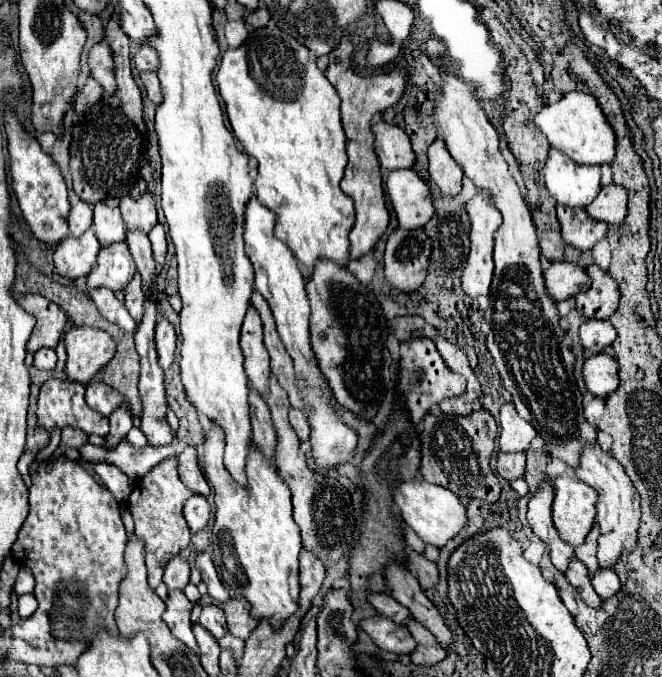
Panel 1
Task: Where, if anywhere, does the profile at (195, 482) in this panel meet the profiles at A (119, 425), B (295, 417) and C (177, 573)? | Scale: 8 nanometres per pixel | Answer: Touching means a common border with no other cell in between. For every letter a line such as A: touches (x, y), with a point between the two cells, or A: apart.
A: apart
B: apart
C: apart

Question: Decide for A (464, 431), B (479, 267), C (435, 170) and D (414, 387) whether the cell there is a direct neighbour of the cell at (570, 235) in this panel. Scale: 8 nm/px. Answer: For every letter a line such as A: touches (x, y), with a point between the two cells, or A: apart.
A: apart
B: apart
C: apart
D: apart

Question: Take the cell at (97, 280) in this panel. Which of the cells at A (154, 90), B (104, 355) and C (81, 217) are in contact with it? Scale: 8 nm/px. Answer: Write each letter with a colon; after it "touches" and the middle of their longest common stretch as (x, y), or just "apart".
A: apart
B: apart
C: apart

